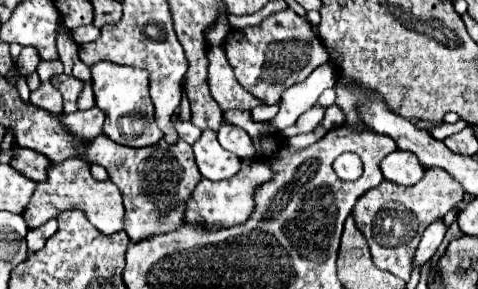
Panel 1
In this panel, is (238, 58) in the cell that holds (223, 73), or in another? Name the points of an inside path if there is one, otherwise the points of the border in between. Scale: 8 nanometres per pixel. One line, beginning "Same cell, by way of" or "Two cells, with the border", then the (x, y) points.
Two cells, with the border (222, 46), (225, 49), (227, 60), (231, 68), (233, 68), (237, 82), (263, 104)

